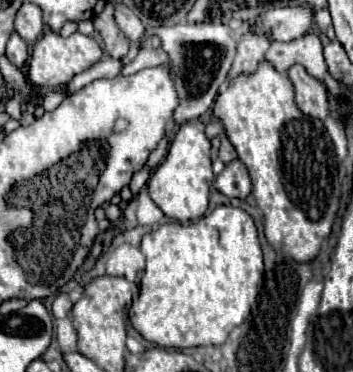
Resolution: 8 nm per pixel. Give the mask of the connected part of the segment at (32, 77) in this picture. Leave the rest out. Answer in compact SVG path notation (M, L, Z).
M46 31L32 49L32 57L30 57L30 65L28 65L28 81L38 87L58 89L60 85L66 85L74 75L78 75L78 73L86 71L88 67L92 67L94 63L98 63L100 57L102 57L102 49L92 37L86 37L82 33L72 33L70 37L60 37L54 31Z

